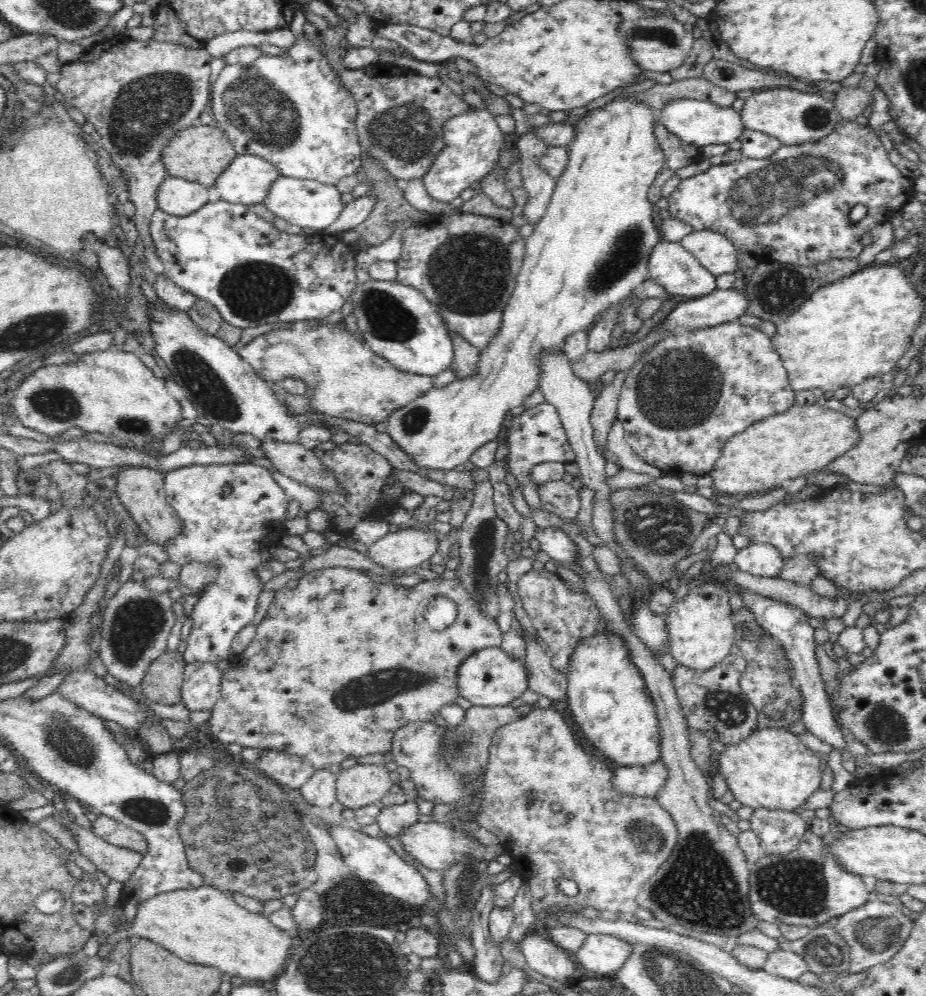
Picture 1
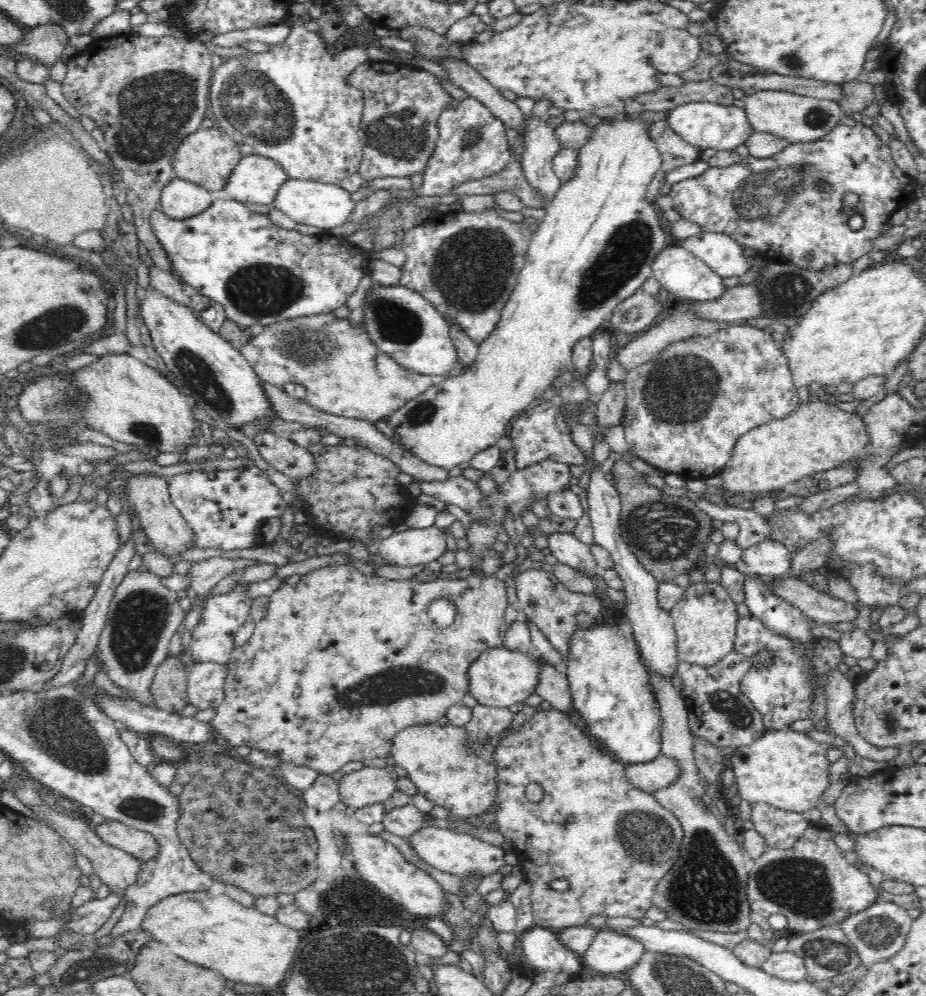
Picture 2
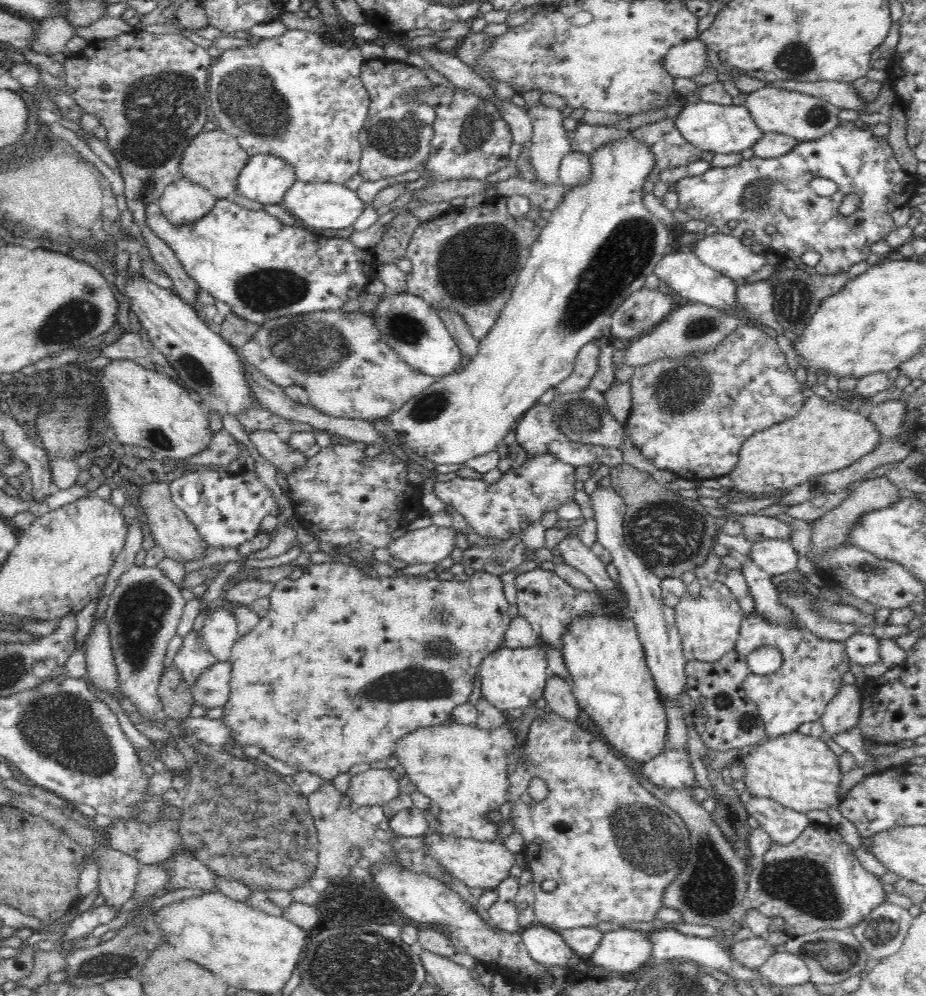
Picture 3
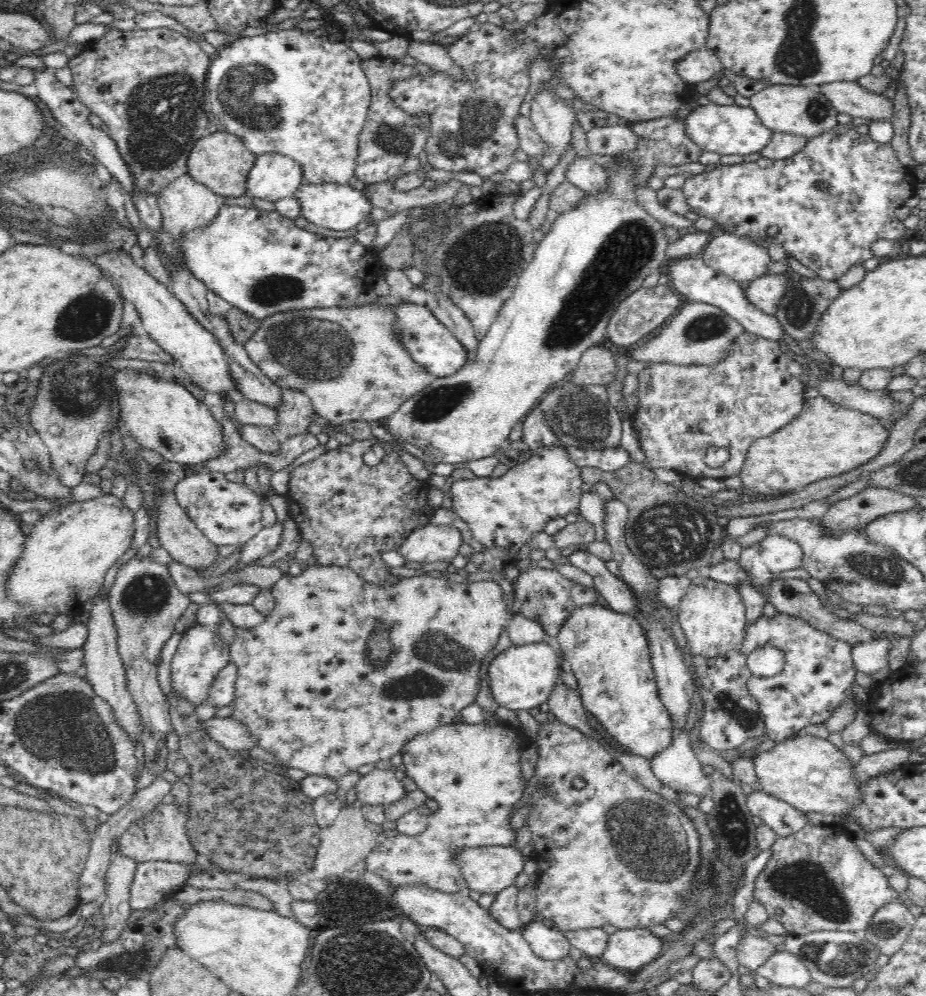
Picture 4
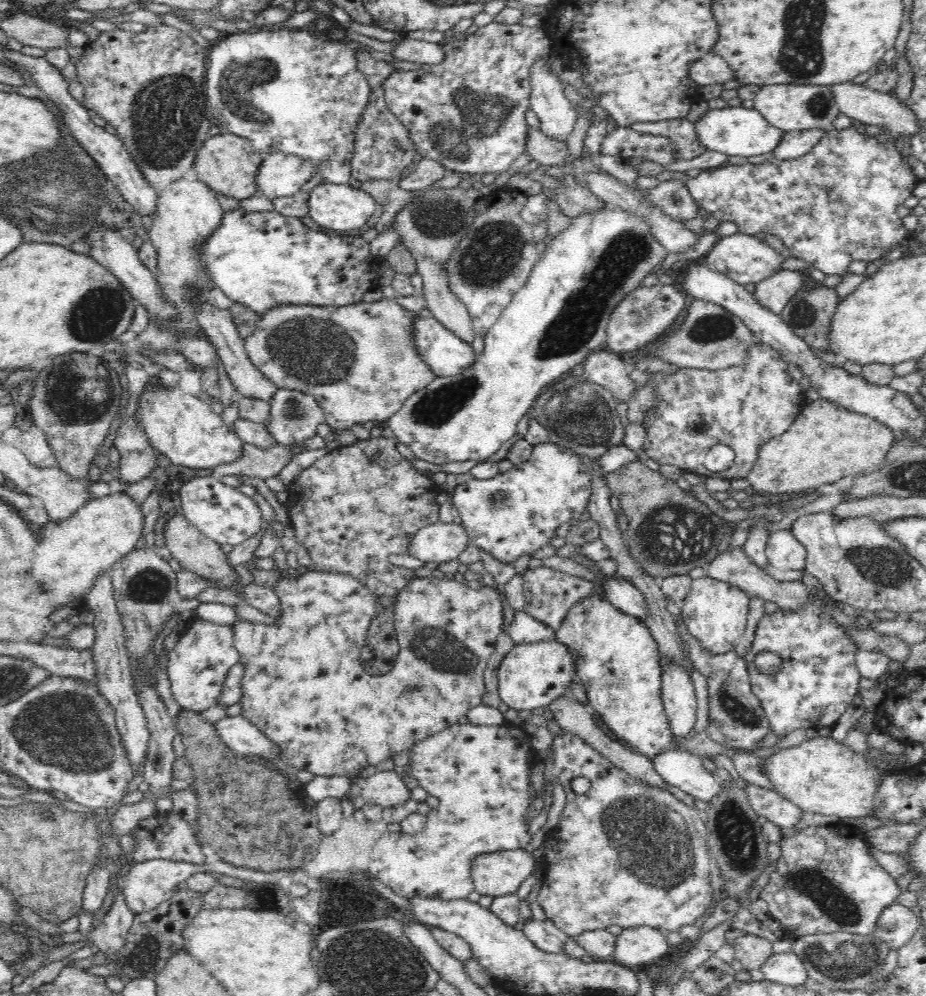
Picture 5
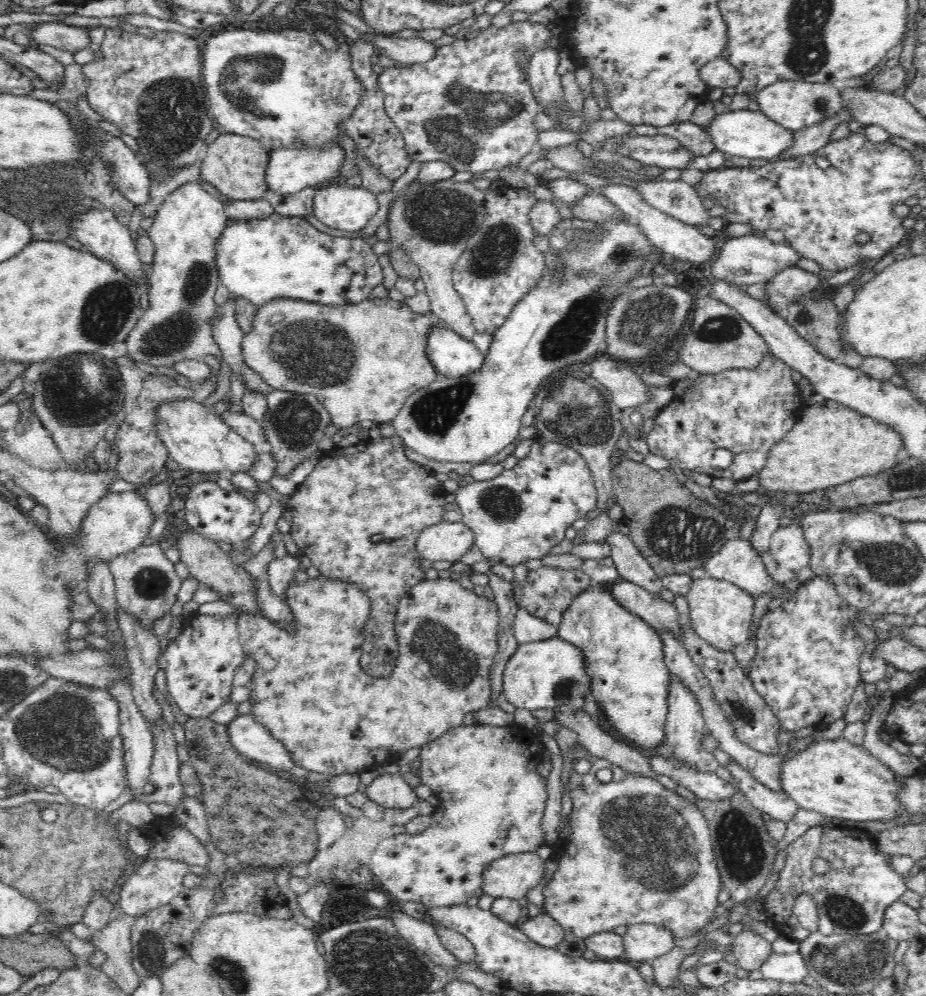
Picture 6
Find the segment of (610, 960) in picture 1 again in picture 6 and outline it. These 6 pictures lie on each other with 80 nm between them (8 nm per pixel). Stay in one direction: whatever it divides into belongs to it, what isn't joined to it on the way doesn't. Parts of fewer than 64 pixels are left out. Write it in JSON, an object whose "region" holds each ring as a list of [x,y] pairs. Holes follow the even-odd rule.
{"region":[[[634,924],[624,934],[624,958],[636,964],[660,958],[675,948],[675,937],[665,926]]]}

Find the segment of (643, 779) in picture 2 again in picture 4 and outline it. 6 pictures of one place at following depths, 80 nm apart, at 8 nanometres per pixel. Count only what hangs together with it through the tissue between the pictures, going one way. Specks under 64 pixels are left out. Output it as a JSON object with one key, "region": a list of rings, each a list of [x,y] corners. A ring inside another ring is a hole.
{"region":[[[687,730],[682,731],[665,751],[653,757],[650,760],[652,772],[673,790],[704,798],[711,794],[711,780],[704,775],[703,764],[694,755],[690,735]]]}

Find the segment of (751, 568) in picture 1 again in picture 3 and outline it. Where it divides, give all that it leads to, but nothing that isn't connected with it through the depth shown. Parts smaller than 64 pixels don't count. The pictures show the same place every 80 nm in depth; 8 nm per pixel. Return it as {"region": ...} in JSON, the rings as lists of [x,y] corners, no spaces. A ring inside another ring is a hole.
{"region":[[[788,538],[755,542],[749,557],[769,575],[797,570],[798,554]]]}

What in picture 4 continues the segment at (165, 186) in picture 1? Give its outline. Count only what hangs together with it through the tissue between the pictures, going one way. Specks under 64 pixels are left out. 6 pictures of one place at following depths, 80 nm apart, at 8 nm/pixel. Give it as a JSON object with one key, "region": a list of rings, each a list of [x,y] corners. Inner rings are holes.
{"region":[[[189,175],[174,180],[160,195],[157,195],[164,231],[164,234],[158,235],[158,238],[164,244],[161,248],[163,248],[163,254],[165,254],[164,264],[168,274],[168,265],[183,264],[187,269],[186,257],[182,255],[182,251],[178,249],[178,246],[174,246],[177,240],[194,229],[206,228],[217,217],[224,200],[224,197],[212,193],[206,186],[195,182]]]}

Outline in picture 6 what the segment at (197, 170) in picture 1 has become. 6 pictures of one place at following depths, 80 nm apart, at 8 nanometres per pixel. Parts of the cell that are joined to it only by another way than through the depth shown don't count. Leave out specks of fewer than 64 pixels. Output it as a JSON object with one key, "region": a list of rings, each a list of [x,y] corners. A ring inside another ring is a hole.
{"region":[[[221,132],[221,134],[207,146],[205,156],[202,156],[202,180],[214,185],[222,195],[231,200],[258,200],[267,198],[270,192],[266,185],[266,167],[270,158],[270,151],[266,150],[255,138],[243,137],[233,132]]]}

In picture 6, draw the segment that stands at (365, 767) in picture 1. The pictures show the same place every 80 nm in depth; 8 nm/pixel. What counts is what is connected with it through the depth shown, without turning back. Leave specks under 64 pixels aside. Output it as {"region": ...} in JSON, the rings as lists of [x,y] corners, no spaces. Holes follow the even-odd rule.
{"region":[[[378,775],[366,788],[366,797],[386,809],[412,808],[418,798],[400,775]]]}

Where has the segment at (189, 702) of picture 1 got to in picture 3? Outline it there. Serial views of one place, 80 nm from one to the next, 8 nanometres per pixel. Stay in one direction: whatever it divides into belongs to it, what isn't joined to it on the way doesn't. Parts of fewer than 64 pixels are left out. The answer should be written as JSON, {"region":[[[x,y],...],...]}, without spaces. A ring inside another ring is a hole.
{"region":[[[229,661],[218,662],[204,670],[196,684],[192,686],[194,703],[208,709],[224,707],[230,698],[231,678],[232,665]]]}

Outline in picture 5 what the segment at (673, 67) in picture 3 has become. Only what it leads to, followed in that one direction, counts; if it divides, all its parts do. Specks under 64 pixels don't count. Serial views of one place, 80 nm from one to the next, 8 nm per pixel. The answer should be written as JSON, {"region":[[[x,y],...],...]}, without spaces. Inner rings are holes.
{"region":[[[713,52],[706,53],[688,67],[688,76],[698,85],[724,84],[736,79],[730,65]]]}

